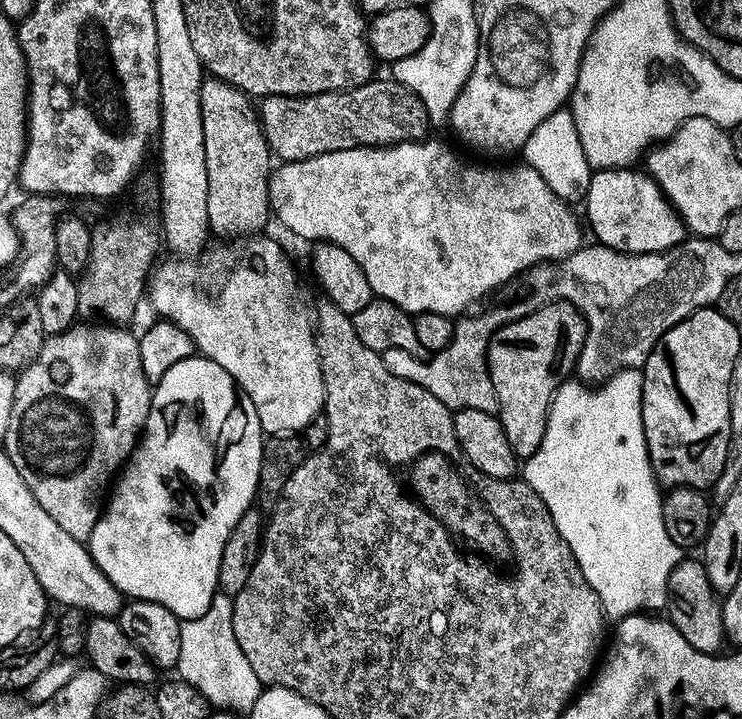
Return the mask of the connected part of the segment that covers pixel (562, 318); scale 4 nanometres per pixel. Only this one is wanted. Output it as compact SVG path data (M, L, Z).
M549 302L529 311L528 315L497 328L488 339L489 374L493 380L494 393L497 394L495 415L499 416L500 425L506 434L506 442L510 442L518 458L533 456L538 446L542 446L552 395L563 381L569 379L571 372L568 371L576 368L576 359L580 357L587 333L588 327L584 324L584 315L576 305L567 302Z

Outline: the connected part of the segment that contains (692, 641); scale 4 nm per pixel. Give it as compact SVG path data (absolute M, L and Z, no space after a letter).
M681 558L674 570L670 570L666 619L675 626L678 634L682 634L682 638L686 638L692 651L716 654L721 651L720 647L725 646L721 603L721 597L710 586L710 578L706 578L706 570L699 559Z

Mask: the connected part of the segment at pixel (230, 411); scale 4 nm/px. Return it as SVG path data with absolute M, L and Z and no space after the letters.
M193 354L190 358L170 366L170 370L166 370L166 374L153 387L148 417L134 449L136 464L128 462L123 465L122 471L119 473L119 476L121 475L120 481L118 481L118 476L115 481L115 484L117 483L116 489L114 489L114 484L110 495L107 497L106 507L101 511L100 521L94 526L91 537L86 544L94 562L101 568L102 574L125 597L133 600L158 602L162 606L166 606L166 610L173 612L182 622L196 619L205 614L206 610L210 609L213 596L218 592L218 566L222 562L222 550L226 546L226 538L230 538L230 530L234 530L238 518L242 518L242 514L249 511L257 499L256 487L258 486L258 474L260 473L265 439L266 434L260 428L258 414L254 410L254 402L250 402L250 398L245 396L239 386L236 385L235 378L226 374L226 370L222 370L222 366L218 366L218 362L207 360L206 357L199 354Z

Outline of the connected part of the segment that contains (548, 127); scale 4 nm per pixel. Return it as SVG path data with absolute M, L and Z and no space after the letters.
M561 110L547 116L524 144L522 160L534 170L538 170L538 174L542 174L542 178L550 186L550 190L558 194L558 198L569 202L583 201L594 169L586 162L586 154L582 154L578 126L574 126L571 111Z

